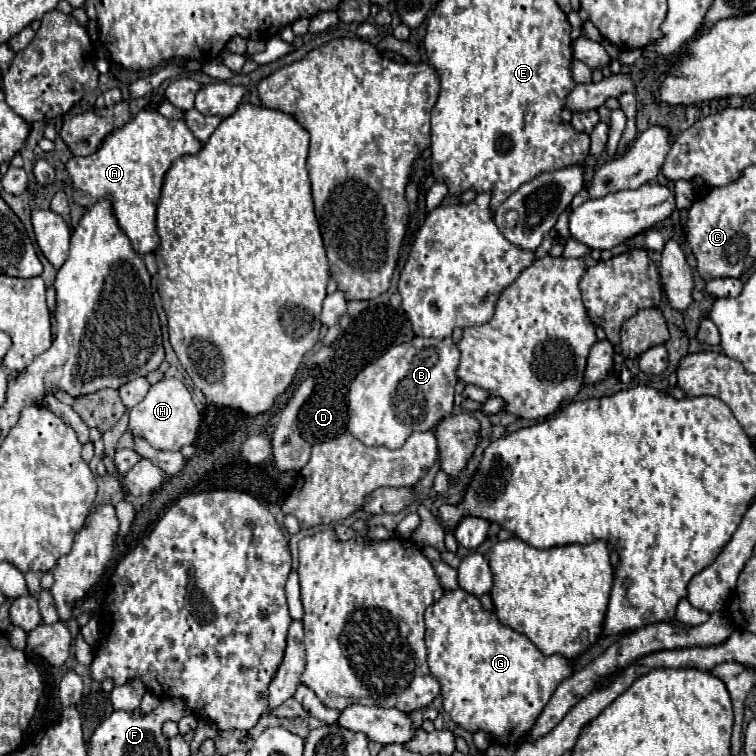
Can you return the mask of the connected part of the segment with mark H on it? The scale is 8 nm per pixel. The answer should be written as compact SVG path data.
M166 377L160 383L154 383L148 395L130 409L130 431L146 439L154 449L162 451L180 451L184 445L194 443L200 425L200 413L194 405L194 399L186 385L180 379Z

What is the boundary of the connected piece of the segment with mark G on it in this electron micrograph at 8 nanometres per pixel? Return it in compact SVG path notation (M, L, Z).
M464 589L446 591L438 601L434 601L426 613L426 649L428 649L428 667L432 677L440 683L440 695L444 703L444 711L450 719L470 731L484 731L492 737L492 743L504 747L518 747L520 741L530 733L538 715L550 701L556 687L574 673L574 661L562 655L542 655L536 645L502 625L494 611L486 611L478 597L466 593Z

